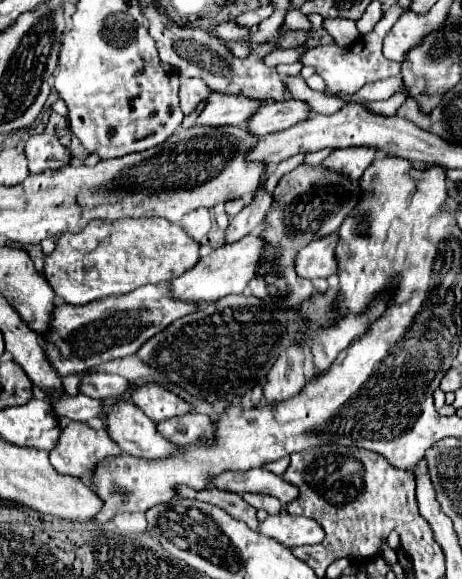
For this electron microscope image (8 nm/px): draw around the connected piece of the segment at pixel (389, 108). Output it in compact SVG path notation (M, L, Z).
M403 89L403 91L399 91L399 93L395 93L391 99L387 99L387 101L373 101L373 103L361 103L363 107L367 107L371 113L377 113L377 115L385 115L385 117L391 117L391 115L395 115L395 111L399 109L399 105L407 99L407 89Z

